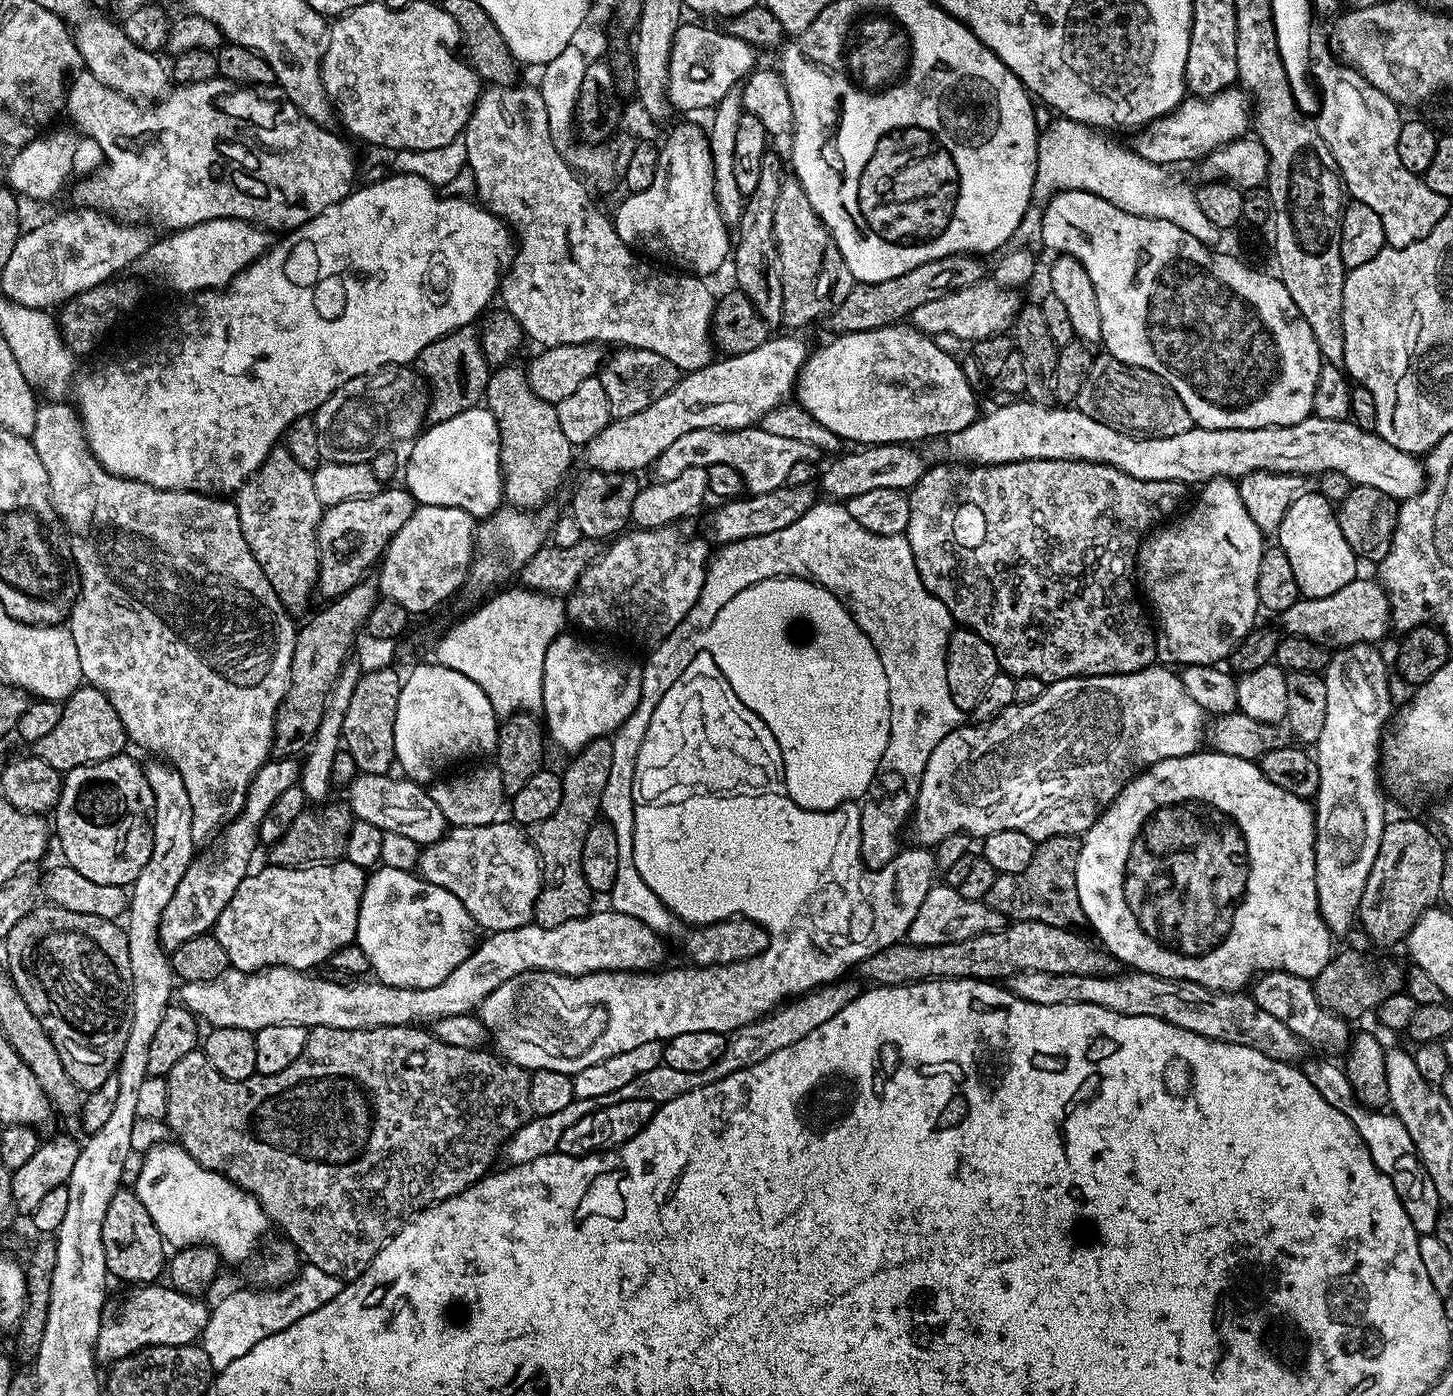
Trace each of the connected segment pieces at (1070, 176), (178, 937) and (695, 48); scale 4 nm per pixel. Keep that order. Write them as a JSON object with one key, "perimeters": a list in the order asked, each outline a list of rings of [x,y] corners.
{"perimeters":[[[[1057,115],[1055,119],[1050,121],[1045,128],[1043,125],[1038,136],[1036,177],[1032,187],[1032,203],[1026,210],[1026,214],[1016,231],[1015,239],[1017,241],[1035,241],[1039,237],[1040,223],[1044,213],[1043,208],[1047,206],[1055,193],[1081,188],[1090,194],[1098,194],[1098,198],[1106,198],[1106,202],[1114,202],[1114,206],[1118,206],[1118,210],[1126,210],[1126,214],[1138,214],[1139,216],[1149,216],[1166,222],[1174,222],[1174,226],[1186,230],[1186,234],[1198,238],[1198,242],[1209,246],[1219,245],[1216,243],[1222,236],[1222,229],[1214,226],[1214,222],[1210,222],[1210,218],[1206,218],[1206,213],[1199,208],[1198,198],[1191,187],[1188,189],[1186,185],[1179,184],[1178,181],[1171,180],[1168,177],[1169,169],[1167,167],[1154,162],[1146,162],[1146,158],[1142,158],[1137,152],[1132,151],[1131,147],[1124,145],[1123,148],[1122,145],[1115,144],[1108,137],[1111,135],[1105,134],[1103,131],[1090,128],[1086,124],[1080,124],[1076,120],[1068,120],[1062,115]]],[[[297,757],[269,759],[259,768],[258,774],[247,788],[244,810],[221,829],[218,839],[211,841],[204,852],[199,851],[187,867],[178,887],[162,910],[159,922],[159,942],[165,951],[171,952],[190,939],[207,935],[216,925],[222,910],[234,896],[235,890],[250,874],[252,858],[259,845],[261,821],[283,791],[299,783],[301,761]]],[[[681,23],[680,29],[674,34],[674,46],[668,63],[668,102],[677,113],[696,112],[699,108],[715,109],[721,98],[733,91],[758,64],[758,52],[752,45],[728,35],[719,27],[703,28],[700,24],[688,23]]]]}

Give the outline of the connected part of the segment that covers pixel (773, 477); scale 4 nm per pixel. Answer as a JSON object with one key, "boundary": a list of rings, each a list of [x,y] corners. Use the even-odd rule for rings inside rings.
{"boundary":[[[759,426],[750,428],[707,428],[706,430],[690,430],[690,434],[682,434],[662,454],[658,454],[654,465],[656,480],[678,478],[684,470],[691,468],[709,468],[715,464],[734,466],[738,474],[742,474],[744,487],[751,495],[766,494],[770,490],[778,490],[788,483],[788,475],[797,462],[815,461],[817,449],[797,439],[782,438],[781,435],[766,434]]]}

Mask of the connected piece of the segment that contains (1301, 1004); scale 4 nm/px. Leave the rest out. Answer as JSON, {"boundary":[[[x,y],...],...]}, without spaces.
{"boundary":[[[1262,972],[1255,977],[1250,988],[1252,1001],[1266,1014],[1274,1014],[1278,1022],[1286,1022],[1290,1030],[1303,1040],[1305,1045],[1321,1044],[1324,1048],[1347,1049],[1350,1044],[1349,1021],[1343,1016],[1336,1016],[1322,1002],[1318,1002],[1316,997],[1316,986],[1312,980],[1307,980],[1301,976],[1295,976],[1289,972]]]}

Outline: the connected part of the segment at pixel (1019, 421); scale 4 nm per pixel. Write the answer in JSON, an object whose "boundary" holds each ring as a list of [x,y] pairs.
{"boundary":[[[1027,398],[1017,400],[1020,400],[1017,404],[1004,404],[1001,408],[994,409],[985,420],[984,417],[977,418],[970,426],[947,437],[947,459],[974,465],[1009,464],[1019,460],[1089,460],[1109,464],[1134,478],[1180,480],[1185,486],[1200,486],[1217,478],[1239,478],[1251,472],[1291,472],[1308,478],[1311,477],[1311,472],[1319,474],[1338,470],[1338,474],[1346,474],[1346,478],[1350,478],[1354,486],[1374,486],[1374,490],[1382,490],[1382,494],[1390,494],[1390,498],[1398,502],[1418,495],[1424,488],[1424,466],[1413,453],[1398,450],[1398,446],[1390,446],[1390,442],[1377,436],[1375,431],[1362,430],[1351,419],[1318,418],[1313,414],[1290,426],[1262,426],[1254,430],[1214,430],[1194,426],[1186,430],[1186,434],[1154,438],[1127,436],[1125,432],[1102,426],[1102,422],[1094,422],[1094,418],[1082,414],[1075,406],[1052,408],[1053,406],[1038,404]]]}

